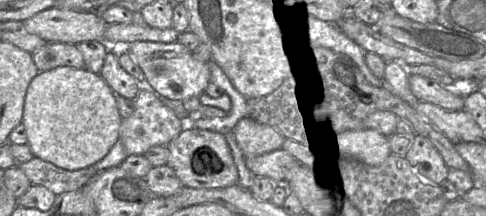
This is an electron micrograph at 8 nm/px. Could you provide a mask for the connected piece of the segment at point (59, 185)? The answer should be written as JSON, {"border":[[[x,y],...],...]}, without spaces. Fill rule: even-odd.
{"border":[[[37,157],[16,166],[23,171],[32,185],[43,186],[56,196],[81,189],[98,174],[92,166],[78,170],[65,170]]]}

